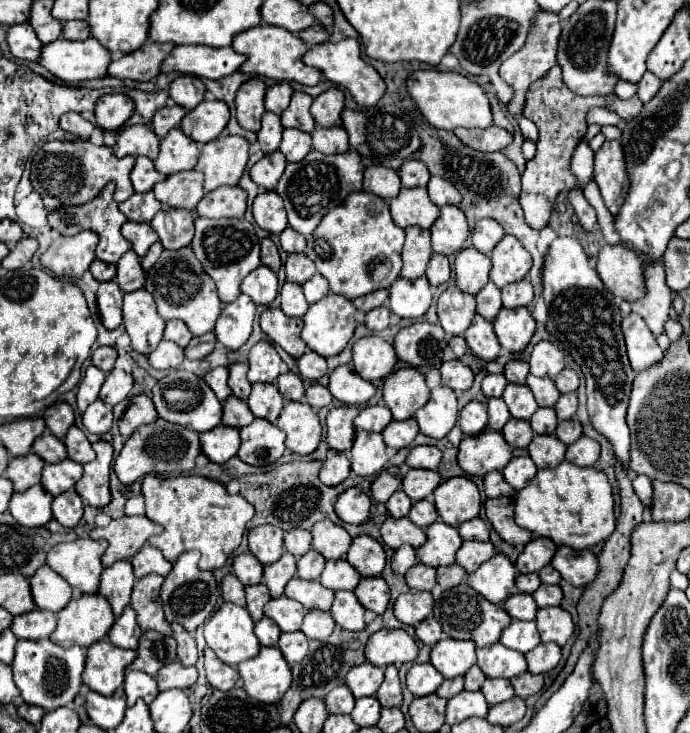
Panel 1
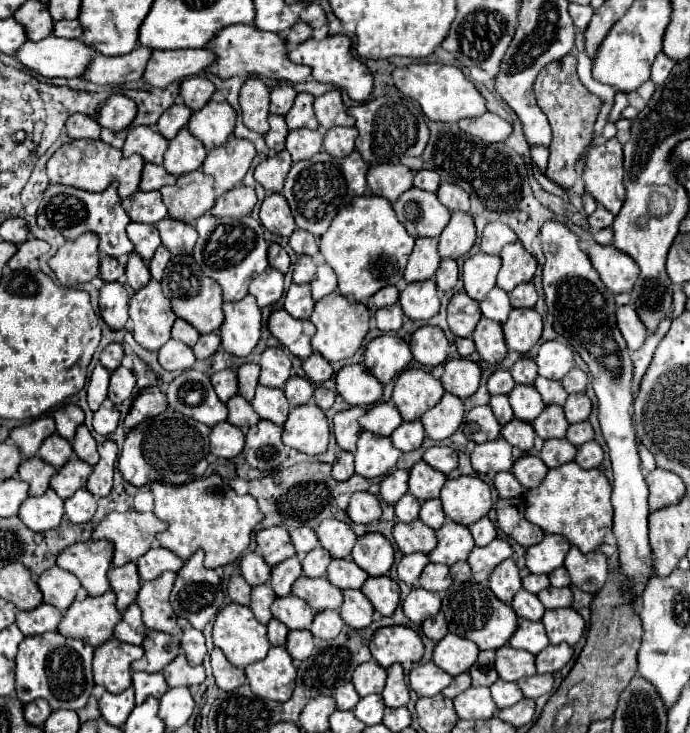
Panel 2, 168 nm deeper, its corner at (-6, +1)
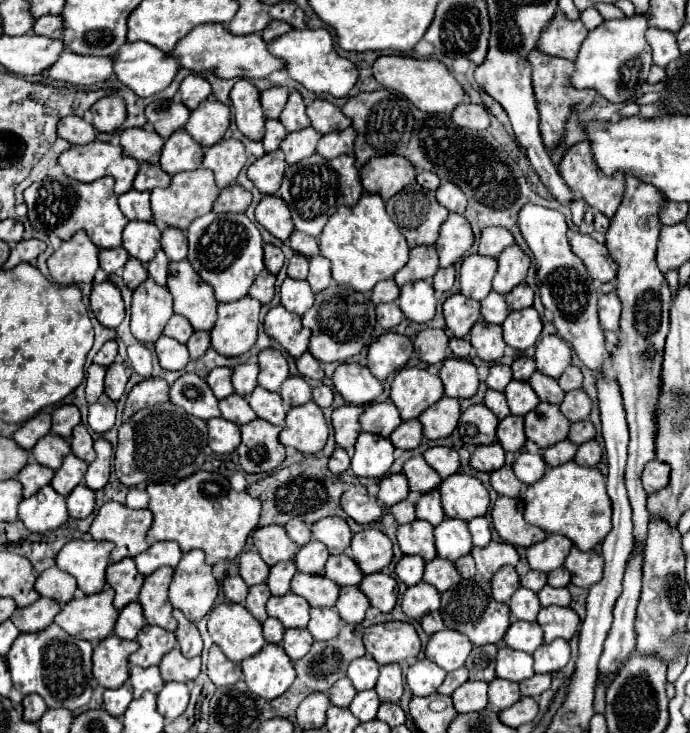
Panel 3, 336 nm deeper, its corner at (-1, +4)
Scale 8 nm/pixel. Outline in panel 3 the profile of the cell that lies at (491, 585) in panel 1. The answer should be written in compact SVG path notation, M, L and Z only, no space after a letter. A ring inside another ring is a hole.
M502 566L490 580L492 584L492 596L496 602L508 602L510 596L520 588L518 574L514 566Z

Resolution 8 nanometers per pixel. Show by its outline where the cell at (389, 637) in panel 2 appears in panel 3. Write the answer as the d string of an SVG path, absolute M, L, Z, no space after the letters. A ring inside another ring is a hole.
M384 622L364 630L366 652L378 664L414 660L420 652L420 638L406 622Z

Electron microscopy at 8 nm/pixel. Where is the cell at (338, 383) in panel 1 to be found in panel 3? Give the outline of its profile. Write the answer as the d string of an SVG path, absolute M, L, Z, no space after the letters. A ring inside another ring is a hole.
M340 364L332 376L334 388L348 404L372 404L382 394L382 382L366 366Z

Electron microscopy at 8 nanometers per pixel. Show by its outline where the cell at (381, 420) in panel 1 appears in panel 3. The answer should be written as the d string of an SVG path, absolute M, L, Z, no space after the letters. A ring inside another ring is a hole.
M374 402L360 416L362 432L370 432L378 436L390 436L392 430L400 426L400 422L402 420L398 408L392 402Z

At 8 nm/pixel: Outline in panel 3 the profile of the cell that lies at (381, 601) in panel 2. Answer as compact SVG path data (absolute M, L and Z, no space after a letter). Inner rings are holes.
M378 572L364 576L364 580L360 582L360 590L380 612L390 612L398 600L398 582L390 574Z

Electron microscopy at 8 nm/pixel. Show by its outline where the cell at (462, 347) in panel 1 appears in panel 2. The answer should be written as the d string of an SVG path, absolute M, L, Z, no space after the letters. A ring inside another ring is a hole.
M457 337L455 339L455 345L457 345L457 351L461 357L469 357L475 353L475 343L473 339L463 339L463 337Z

